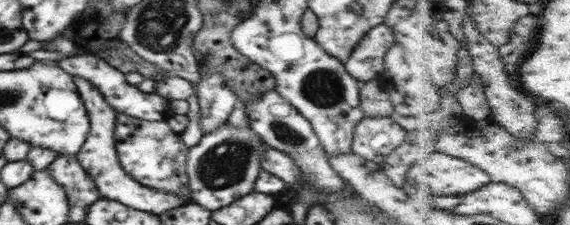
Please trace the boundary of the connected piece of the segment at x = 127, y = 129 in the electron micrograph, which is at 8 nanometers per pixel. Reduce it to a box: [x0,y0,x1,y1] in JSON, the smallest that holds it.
[114,113,191,202]

